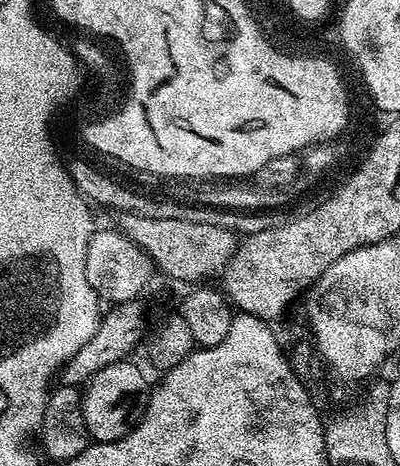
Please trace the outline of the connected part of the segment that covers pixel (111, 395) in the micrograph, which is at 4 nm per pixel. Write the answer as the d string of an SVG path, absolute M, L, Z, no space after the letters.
M125 359L114 362L97 371L84 385L82 393L84 423L95 442L115 441L128 435L138 426L138 420L146 409L152 385L151 382L146 382L146 377L142 374L143 366L133 365L132 361Z

